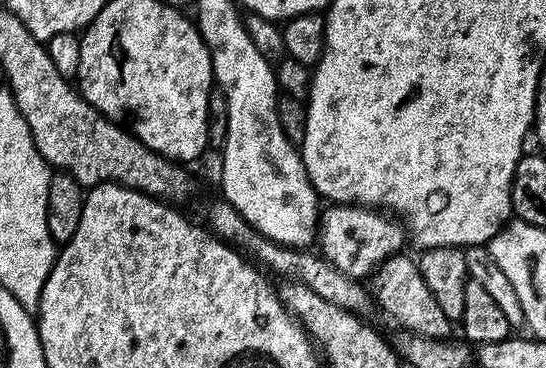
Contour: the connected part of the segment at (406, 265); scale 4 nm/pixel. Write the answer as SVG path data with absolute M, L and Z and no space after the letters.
M398 254L389 256L374 270L371 277L371 295L378 309L382 308L391 319L397 320L406 333L423 338L446 339L455 328L454 321L443 314L439 302L435 302L435 294L427 290L427 282L423 282L423 274L419 270L416 259L411 255Z

